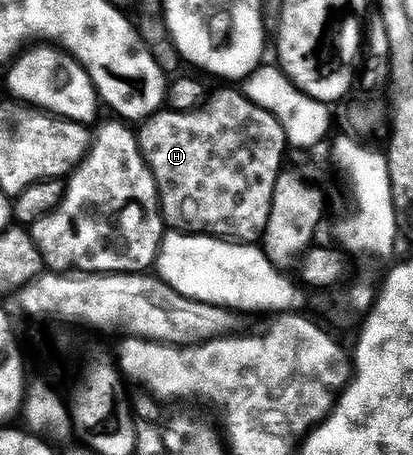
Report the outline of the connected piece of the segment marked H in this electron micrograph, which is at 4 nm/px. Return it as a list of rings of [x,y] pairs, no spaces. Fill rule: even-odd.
[[[240,90],[221,91],[218,95],[210,94],[207,99],[207,104],[196,111],[162,109],[149,120],[142,122],[140,127],[136,132],[137,143],[141,146],[145,163],[149,166],[149,170],[152,171],[157,182],[155,191],[159,196],[159,210],[164,222],[172,230],[184,231],[187,235],[216,235],[219,239],[227,239],[235,243],[251,243],[257,245],[264,240],[267,223],[271,217],[271,201],[275,193],[275,185],[279,181],[283,168],[286,166],[285,151],[287,152],[287,142],[285,140],[283,126],[280,125],[275,116],[269,113],[267,109],[253,104]]]

